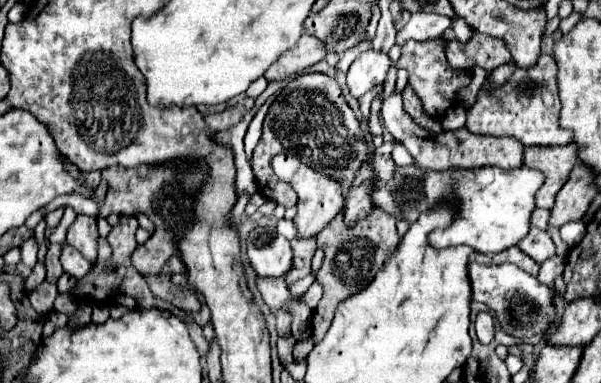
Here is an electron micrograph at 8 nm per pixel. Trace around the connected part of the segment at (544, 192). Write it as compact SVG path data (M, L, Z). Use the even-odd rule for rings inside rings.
M575 144L567 146L529 146L525 148L525 166L537 168L545 174L545 184L537 192L537 208L551 208L557 190L565 186L567 176L577 164Z

